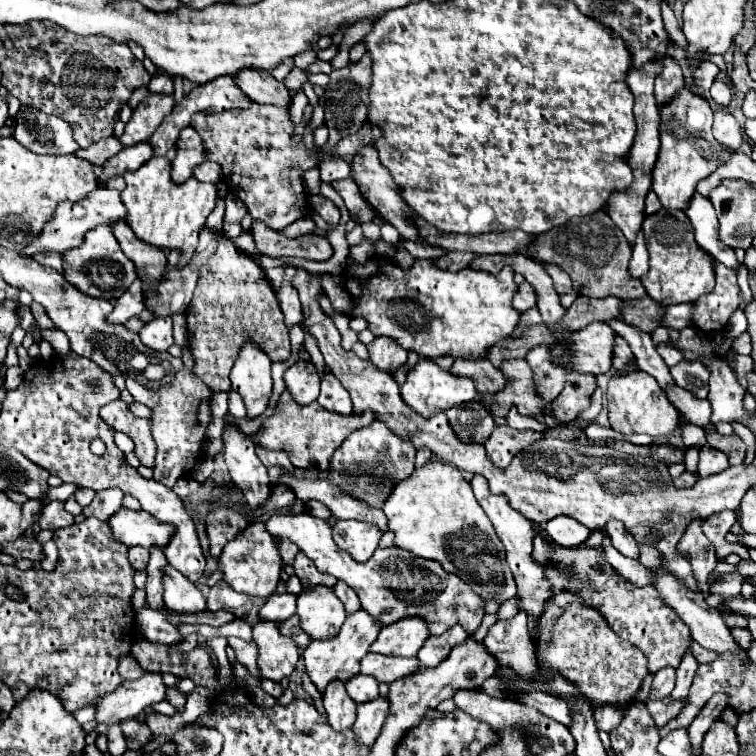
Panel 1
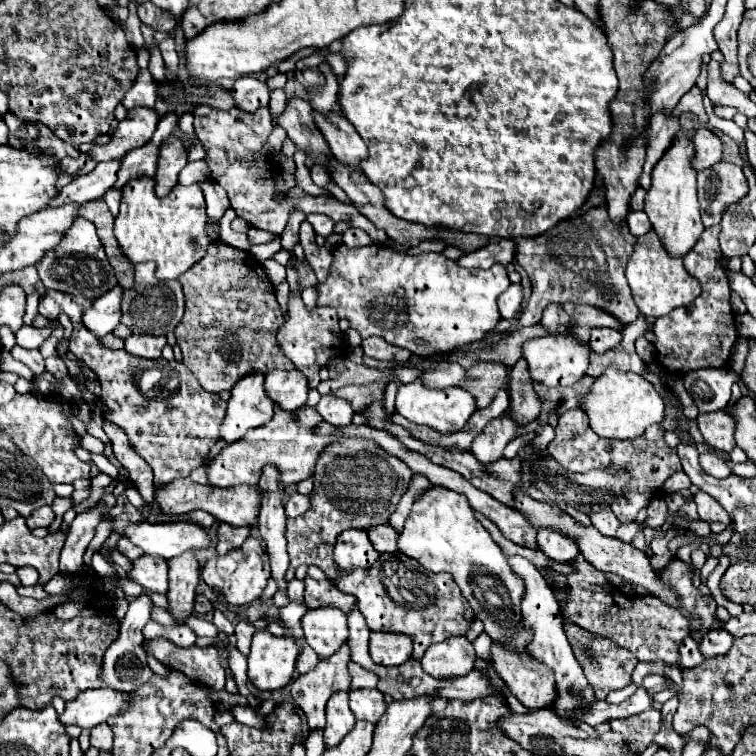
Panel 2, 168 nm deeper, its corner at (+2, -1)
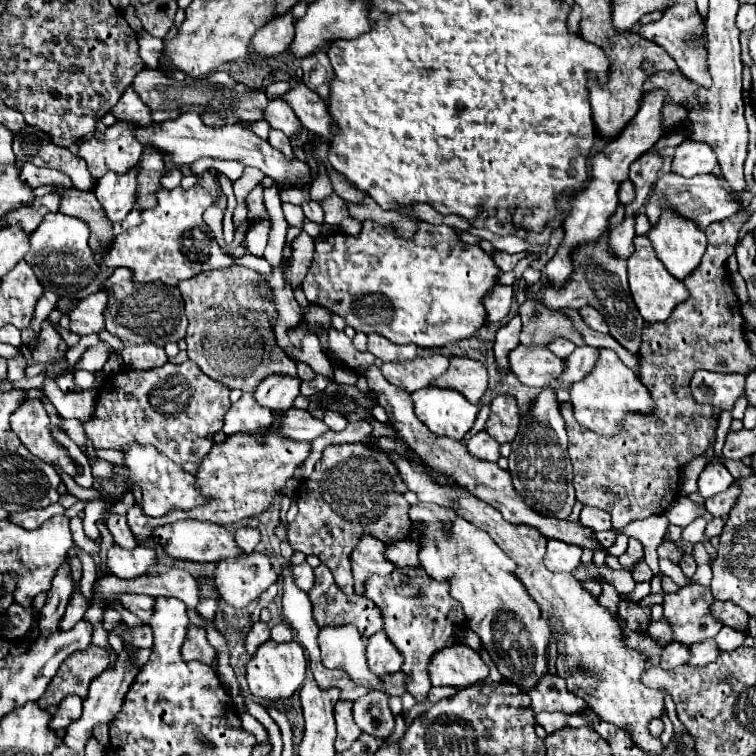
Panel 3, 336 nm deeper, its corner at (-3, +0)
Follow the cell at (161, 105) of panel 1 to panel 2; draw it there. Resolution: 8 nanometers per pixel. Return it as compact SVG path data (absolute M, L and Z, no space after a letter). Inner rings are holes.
M130 110L126 120L118 124L118 128L112 132L110 142L104 146L94 146L88 156L94 162L106 162L106 160L120 160L126 152L132 148L144 146L156 130L160 116L154 110Z

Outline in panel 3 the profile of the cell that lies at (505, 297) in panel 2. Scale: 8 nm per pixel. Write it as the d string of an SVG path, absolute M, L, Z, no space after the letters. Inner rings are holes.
M497 285L491 295L485 297L483 305L487 309L487 321L503 321L509 313L513 301L513 287L511 285Z

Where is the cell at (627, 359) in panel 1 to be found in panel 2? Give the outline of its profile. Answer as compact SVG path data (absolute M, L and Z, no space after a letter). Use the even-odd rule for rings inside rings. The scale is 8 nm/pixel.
M594 328L590 332L590 348L598 354L604 354L610 348L616 348L616 344L622 340L622 334L614 328Z

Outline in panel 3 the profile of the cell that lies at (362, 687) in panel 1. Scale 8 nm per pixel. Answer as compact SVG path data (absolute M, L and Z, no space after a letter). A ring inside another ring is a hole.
M369 691L353 703L353 717L361 731L377 739L385 739L391 735L395 719L387 705L387 699L389 695L385 695L385 691Z

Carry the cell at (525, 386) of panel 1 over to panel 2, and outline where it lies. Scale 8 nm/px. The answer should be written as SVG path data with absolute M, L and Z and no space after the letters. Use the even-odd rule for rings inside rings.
M480 360L466 370L466 380L460 384L460 388L464 388L476 398L478 408L484 408L492 402L500 386L508 388L508 374L510 368L504 364Z

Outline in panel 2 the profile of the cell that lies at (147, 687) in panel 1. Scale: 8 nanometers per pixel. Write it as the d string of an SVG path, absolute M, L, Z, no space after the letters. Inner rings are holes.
M108 688L84 690L74 700L66 702L66 710L58 716L58 720L64 726L76 724L84 730L90 730L106 722L112 714L120 714L124 706L128 706L126 692L114 692Z

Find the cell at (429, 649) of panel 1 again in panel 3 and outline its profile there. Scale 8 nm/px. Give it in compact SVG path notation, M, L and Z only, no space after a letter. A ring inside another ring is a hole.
M465 643L441 649L441 653L435 653L429 661L429 679L433 685L469 687L487 675L489 669L479 653Z

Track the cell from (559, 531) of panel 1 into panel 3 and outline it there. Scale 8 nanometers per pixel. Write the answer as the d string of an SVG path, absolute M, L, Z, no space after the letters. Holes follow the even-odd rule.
M549 539L547 541L547 557L545 557L545 565L549 571L559 573L559 571L573 571L579 565L581 559L581 549L577 549L577 545L567 545L563 541L557 539Z

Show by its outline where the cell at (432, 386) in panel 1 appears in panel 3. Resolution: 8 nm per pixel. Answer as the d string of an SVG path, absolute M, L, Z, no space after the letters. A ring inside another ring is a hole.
M431 385L413 393L411 399L417 419L423 421L429 431L457 441L473 427L475 415L479 413L477 405L465 401L465 397L453 393L453 389L437 389Z

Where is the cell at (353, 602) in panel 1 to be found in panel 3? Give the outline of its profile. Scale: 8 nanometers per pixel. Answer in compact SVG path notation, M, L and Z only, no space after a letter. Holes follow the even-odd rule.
M391 673L389 677L379 677L381 679L381 685L383 685L383 691L387 695L395 695L395 697L401 697L407 693L405 689L405 673Z

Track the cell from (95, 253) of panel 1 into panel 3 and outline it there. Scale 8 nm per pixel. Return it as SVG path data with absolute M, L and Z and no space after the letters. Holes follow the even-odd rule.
M63 213L45 215L43 223L33 231L31 249L25 255L25 261L33 267L43 289L53 291L61 297L77 293L95 281L101 273L101 265L89 247L89 225L85 225L85 221L77 221L77 217Z

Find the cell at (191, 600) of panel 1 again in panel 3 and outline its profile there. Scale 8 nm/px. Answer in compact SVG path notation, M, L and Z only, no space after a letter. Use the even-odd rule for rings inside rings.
M139 545L133 551L121 549L121 547L111 547L107 551L107 567L113 575L121 579L133 579L147 575L155 565L157 565L157 553L153 547Z

